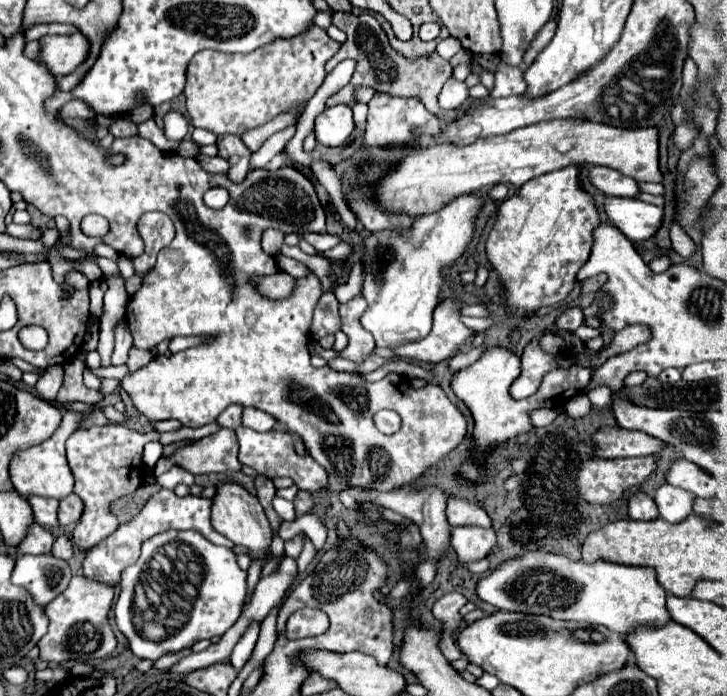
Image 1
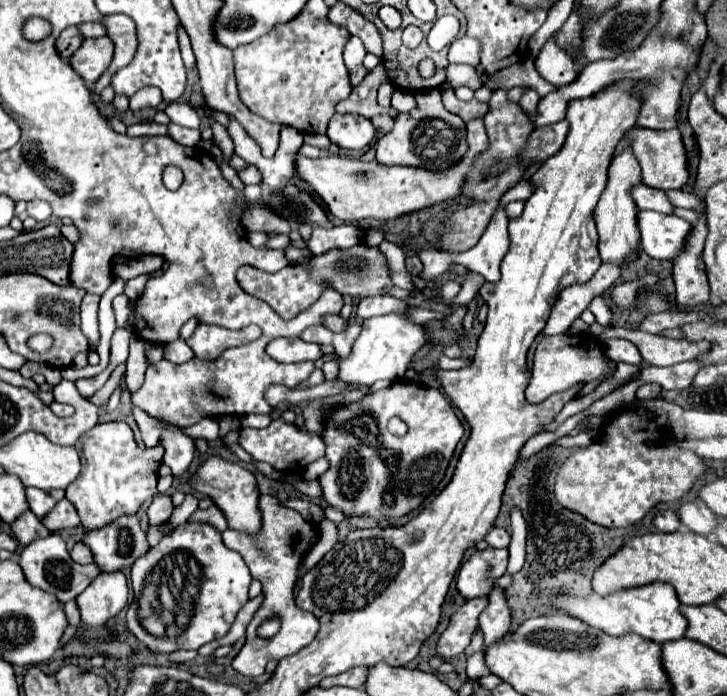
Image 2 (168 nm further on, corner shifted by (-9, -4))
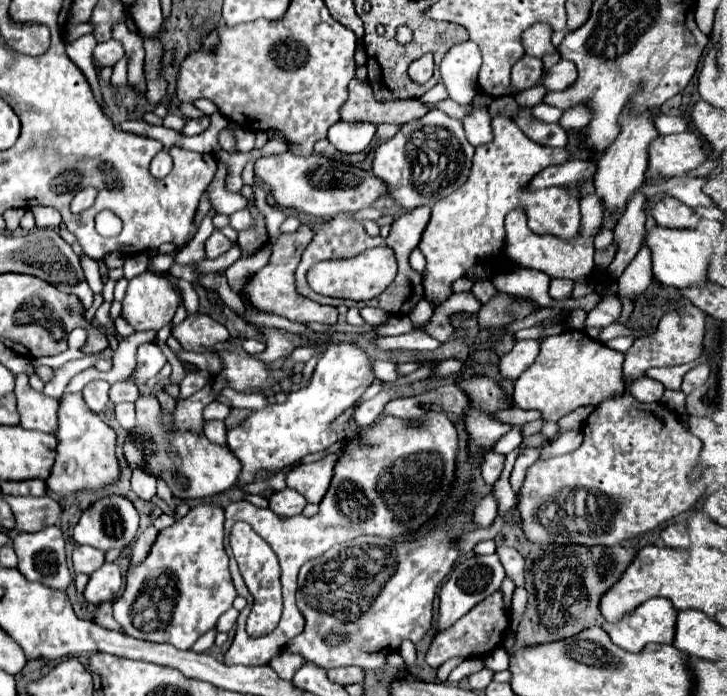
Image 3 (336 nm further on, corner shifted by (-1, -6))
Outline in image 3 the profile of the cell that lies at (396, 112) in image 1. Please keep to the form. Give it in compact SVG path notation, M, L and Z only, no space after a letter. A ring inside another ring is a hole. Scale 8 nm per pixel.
M430 111L420 119L400 125L398 133L390 141L378 145L372 173L390 185L390 195L402 207L430 207L466 181L472 155L474 147L466 141L462 123L440 111Z

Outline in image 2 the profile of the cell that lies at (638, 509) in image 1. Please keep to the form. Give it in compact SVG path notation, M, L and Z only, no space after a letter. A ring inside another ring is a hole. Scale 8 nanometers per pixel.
M662 511L654 517L654 525L660 533L674 533L680 529L680 523L678 523L678 515L674 511Z

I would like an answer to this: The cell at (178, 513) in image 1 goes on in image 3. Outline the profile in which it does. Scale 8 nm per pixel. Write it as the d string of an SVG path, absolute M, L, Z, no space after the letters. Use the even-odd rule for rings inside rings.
M110 495L110 497L98 499L88 511L84 511L78 525L74 527L72 537L80 545L90 545L106 553L110 549L130 547L130 543L136 537L136 531L138 531L138 511L134 509L134 505L122 495Z

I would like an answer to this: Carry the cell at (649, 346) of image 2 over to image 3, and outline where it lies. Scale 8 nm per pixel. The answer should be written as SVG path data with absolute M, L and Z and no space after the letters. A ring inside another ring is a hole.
M514 425L514 427L494 445L494 451L496 451L496 453L502 453L502 455L508 455L512 449L516 449L516 447L522 443L522 427L524 427L524 425Z

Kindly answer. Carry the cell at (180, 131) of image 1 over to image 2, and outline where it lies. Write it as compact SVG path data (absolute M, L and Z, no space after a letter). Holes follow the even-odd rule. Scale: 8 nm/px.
M170 103L170 105L166 105L164 113L176 125L192 127L192 129L200 127L200 115L198 115L198 111L194 107L190 107L190 105L186 105L186 103Z

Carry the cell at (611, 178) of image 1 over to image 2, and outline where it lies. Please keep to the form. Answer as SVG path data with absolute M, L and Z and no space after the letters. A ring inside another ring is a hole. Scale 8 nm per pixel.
M636 185L632 189L632 197L634 197L638 209L650 209L650 211L660 211L660 213L674 213L672 201L660 189L650 189L646 185Z

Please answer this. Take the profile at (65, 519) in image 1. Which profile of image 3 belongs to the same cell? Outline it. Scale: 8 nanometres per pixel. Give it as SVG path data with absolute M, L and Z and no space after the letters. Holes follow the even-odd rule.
M6 495L8 505L16 517L16 529L34 533L44 527L56 525L64 509L52 497L12 497Z

